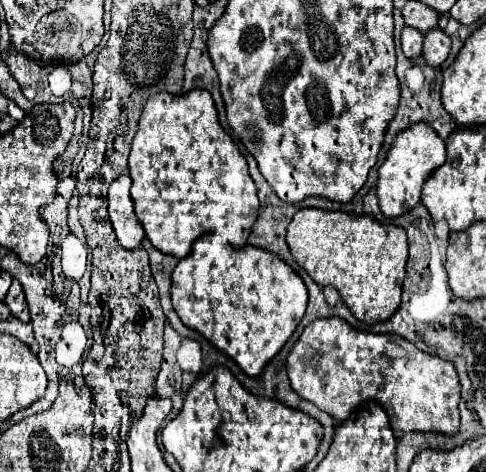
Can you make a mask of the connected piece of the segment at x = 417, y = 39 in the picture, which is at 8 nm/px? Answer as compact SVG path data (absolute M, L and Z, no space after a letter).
M405 27L401 33L401 49L403 49L405 57L409 57L409 59L419 57L421 47L423 47L423 33L413 27Z

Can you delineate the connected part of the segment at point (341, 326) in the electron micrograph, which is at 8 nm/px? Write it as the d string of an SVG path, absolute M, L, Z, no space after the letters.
M327 317L317 319L315 323L307 325L299 341L293 345L287 357L287 375L291 387L297 391L299 397L311 401L321 411L329 413L331 417L345 421L355 405L361 401L373 399L379 401L389 415L391 427L399 431L435 431L445 435L455 435L459 431L459 399L461 399L461 385L453 363L423 353L413 343L399 335L381 335L381 333L367 333L357 331L345 319Z

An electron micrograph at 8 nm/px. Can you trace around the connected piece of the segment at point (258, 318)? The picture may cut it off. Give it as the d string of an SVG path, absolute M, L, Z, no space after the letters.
M209 237L197 239L191 247L191 253L177 263L171 287L173 307L179 313L181 321L187 327L197 329L215 347L235 359L249 377L259 375L265 363L279 353L307 309L307 287L289 265L283 265L283 259L259 247L245 245L241 249L235 249L229 243L211 241Z

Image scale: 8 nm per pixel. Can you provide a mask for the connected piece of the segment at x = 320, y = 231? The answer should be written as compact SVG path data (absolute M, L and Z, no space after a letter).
M299 209L287 227L287 245L293 259L319 285L333 285L349 311L365 323L389 319L401 303L407 265L407 235L403 227L381 225L371 215L345 211Z

